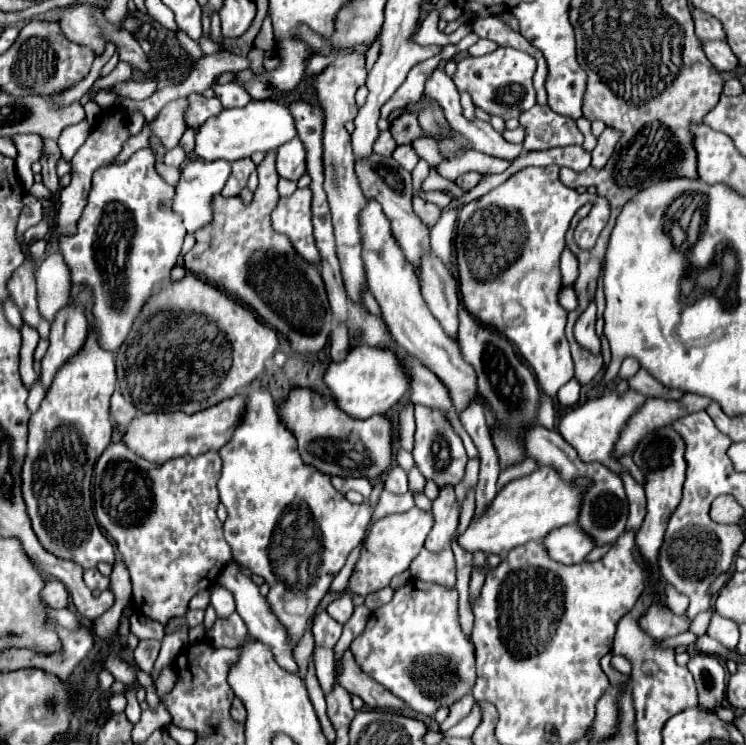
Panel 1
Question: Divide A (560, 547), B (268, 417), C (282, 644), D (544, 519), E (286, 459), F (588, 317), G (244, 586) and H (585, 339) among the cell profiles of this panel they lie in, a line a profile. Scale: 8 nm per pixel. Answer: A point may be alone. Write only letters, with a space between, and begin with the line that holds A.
A
B E
C G
D
F H

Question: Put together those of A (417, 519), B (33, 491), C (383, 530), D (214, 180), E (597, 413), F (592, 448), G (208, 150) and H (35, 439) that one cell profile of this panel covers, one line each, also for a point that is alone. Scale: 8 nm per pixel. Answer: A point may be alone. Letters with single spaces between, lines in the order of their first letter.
A C
B H
D
E F
G

